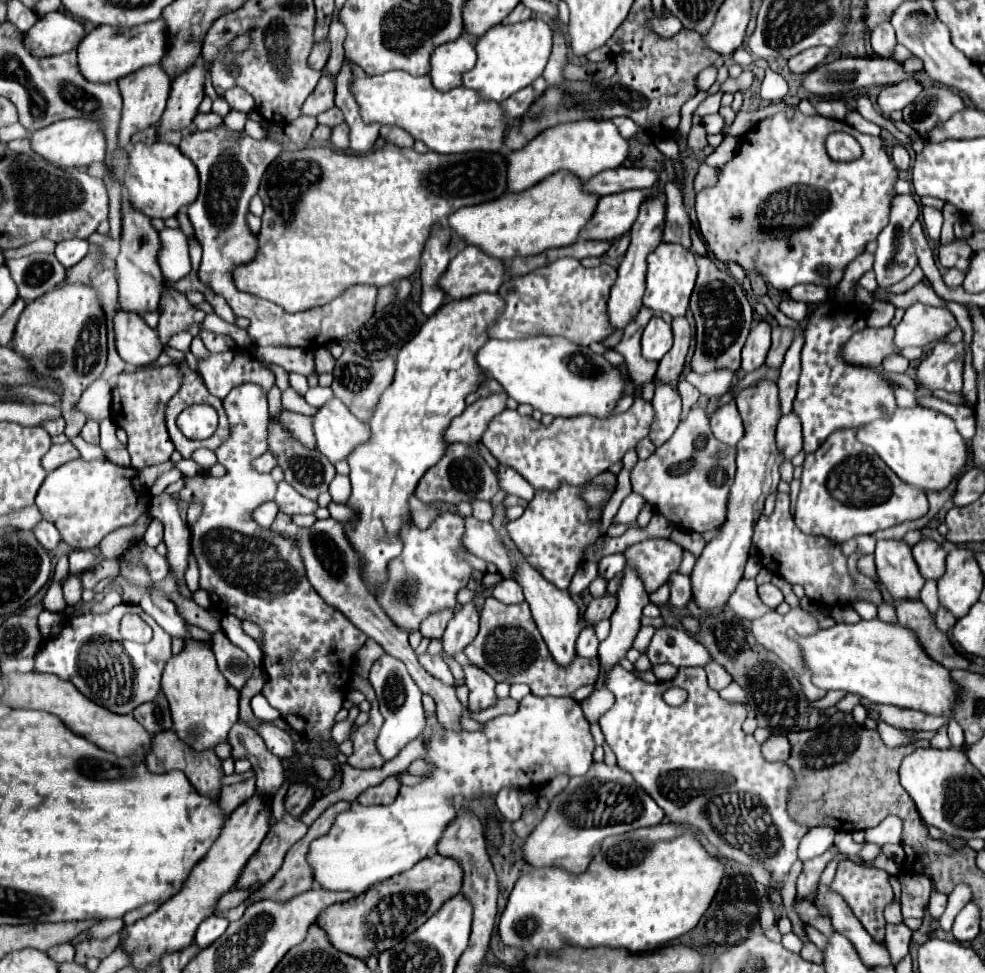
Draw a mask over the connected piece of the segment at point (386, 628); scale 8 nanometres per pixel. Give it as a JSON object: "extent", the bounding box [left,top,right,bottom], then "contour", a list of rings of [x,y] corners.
{"extent":[272,512,464,730],"contour":[[[280,512],[272,524],[272,530],[300,546],[300,556],[302,556],[302,562],[306,568],[308,582],[318,590],[318,594],[330,606],[338,608],[346,618],[350,618],[352,624],[356,628],[360,628],[368,638],[376,640],[390,656],[398,658],[406,664],[408,674],[412,676],[416,686],[422,690],[422,694],[430,694],[434,698],[436,710],[438,710],[436,712],[438,722],[444,728],[460,730],[458,720],[464,716],[464,706],[458,702],[458,698],[454,694],[454,686],[444,686],[444,682],[436,682],[436,678],[432,678],[430,674],[424,674],[414,650],[408,644],[406,632],[400,630],[388,618],[388,614],[378,606],[376,598],[368,598],[368,594],[364,594],[364,584],[360,582],[360,572],[356,570],[356,554],[352,554],[352,546],[348,546],[346,538],[344,538],[344,530],[340,530],[340,522],[336,522],[334,518],[328,518],[328,520],[316,520],[310,528],[300,528],[286,514]]]}

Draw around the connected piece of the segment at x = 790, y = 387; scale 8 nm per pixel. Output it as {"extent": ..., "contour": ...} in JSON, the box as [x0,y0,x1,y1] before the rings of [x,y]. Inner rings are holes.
{"extent":[743,277,804,414],"contour":[[[748,277],[743,280],[743,288],[754,300],[767,306],[768,312],[776,319],[778,326],[792,328],[792,332],[794,332],[794,340],[792,340],[792,344],[790,344],[790,348],[784,356],[784,364],[780,368],[780,378],[776,382],[778,384],[778,396],[780,396],[780,412],[790,414],[792,412],[792,402],[794,402],[794,396],[796,396],[798,376],[800,376],[800,352],[802,352],[802,346],[804,346],[804,328],[802,328],[800,322],[782,314],[768,295],[756,296]]]}

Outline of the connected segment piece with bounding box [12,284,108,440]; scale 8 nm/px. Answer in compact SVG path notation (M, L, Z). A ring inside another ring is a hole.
M60 284L52 292L30 302L16 326L14 334L14 350L24 354L36 370L44 376L52 376L64 386L64 434L72 440L80 434L86 416L74 410L74 404L82 396L82 392L102 376L106 368L106 312L100 304L98 290L90 284Z

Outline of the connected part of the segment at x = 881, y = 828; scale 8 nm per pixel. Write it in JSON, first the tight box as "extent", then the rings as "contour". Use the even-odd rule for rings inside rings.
{"extent":[866,816,902,846],"contour":[[[886,816],[876,828],[866,830],[866,842],[884,846],[888,842],[900,842],[900,832],[902,832],[902,820],[898,816]]]}

